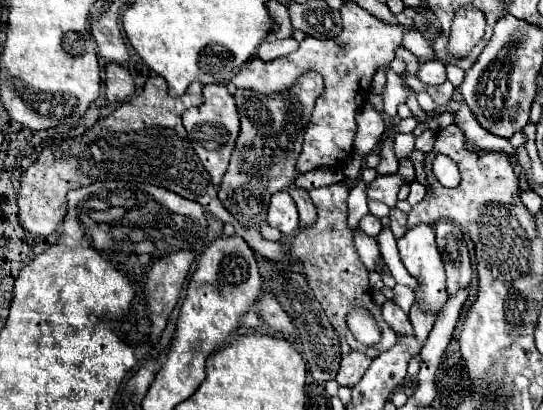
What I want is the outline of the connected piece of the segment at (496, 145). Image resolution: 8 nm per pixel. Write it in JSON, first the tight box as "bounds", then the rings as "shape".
{"bounds":[454,106,516,156],"shape":[[[462,106],[462,108],[456,112],[454,122],[464,130],[468,150],[474,150],[474,152],[478,152],[478,150],[504,152],[504,154],[508,154],[508,156],[512,156],[512,154],[516,152],[516,148],[512,148],[506,138],[498,138],[496,134],[490,134],[486,128],[482,128],[482,126],[478,124],[478,120],[474,118],[474,114],[470,112],[468,106]]]}

